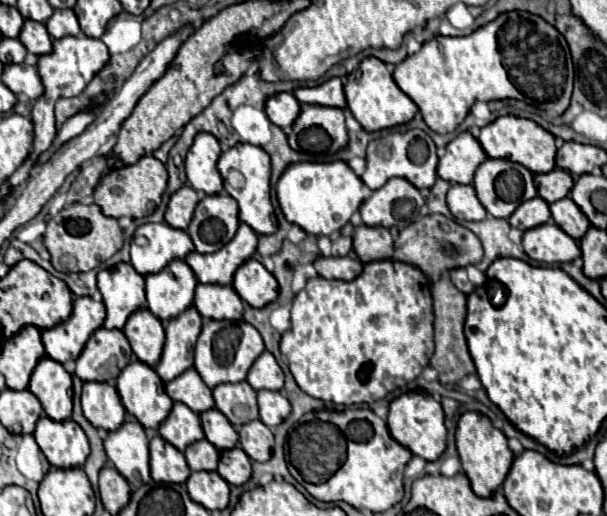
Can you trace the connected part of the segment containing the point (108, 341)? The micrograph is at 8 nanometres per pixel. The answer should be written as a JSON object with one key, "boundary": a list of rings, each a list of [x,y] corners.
{"boundary":[[[97,329],[77,359],[75,375],[81,381],[107,383],[117,379],[121,369],[133,361],[133,351],[119,329]]]}

